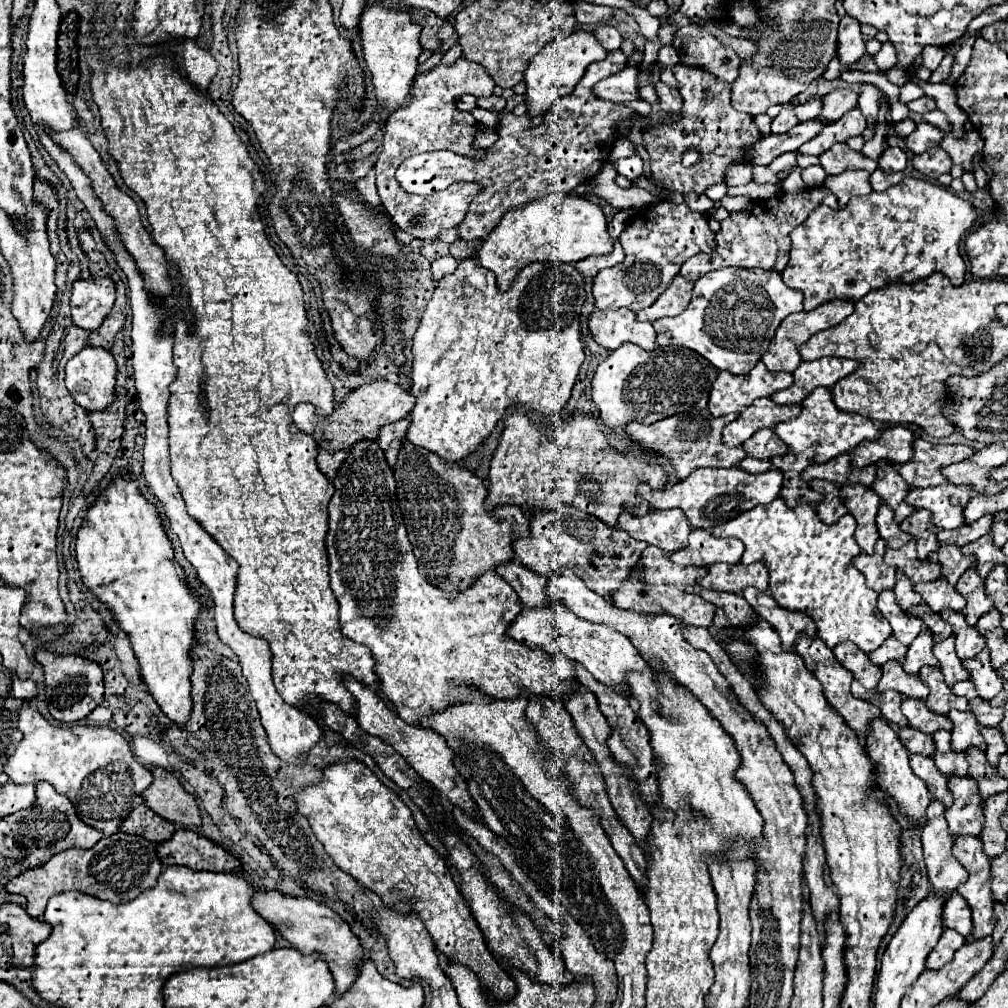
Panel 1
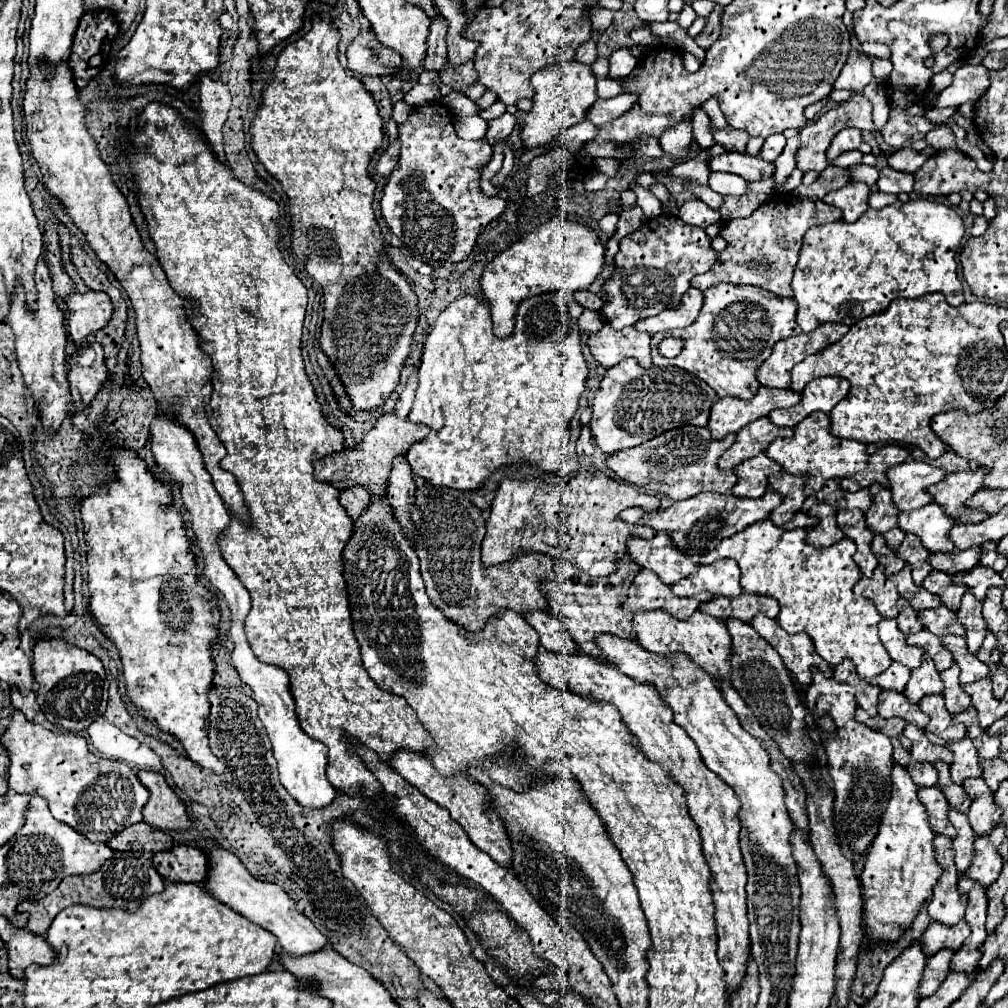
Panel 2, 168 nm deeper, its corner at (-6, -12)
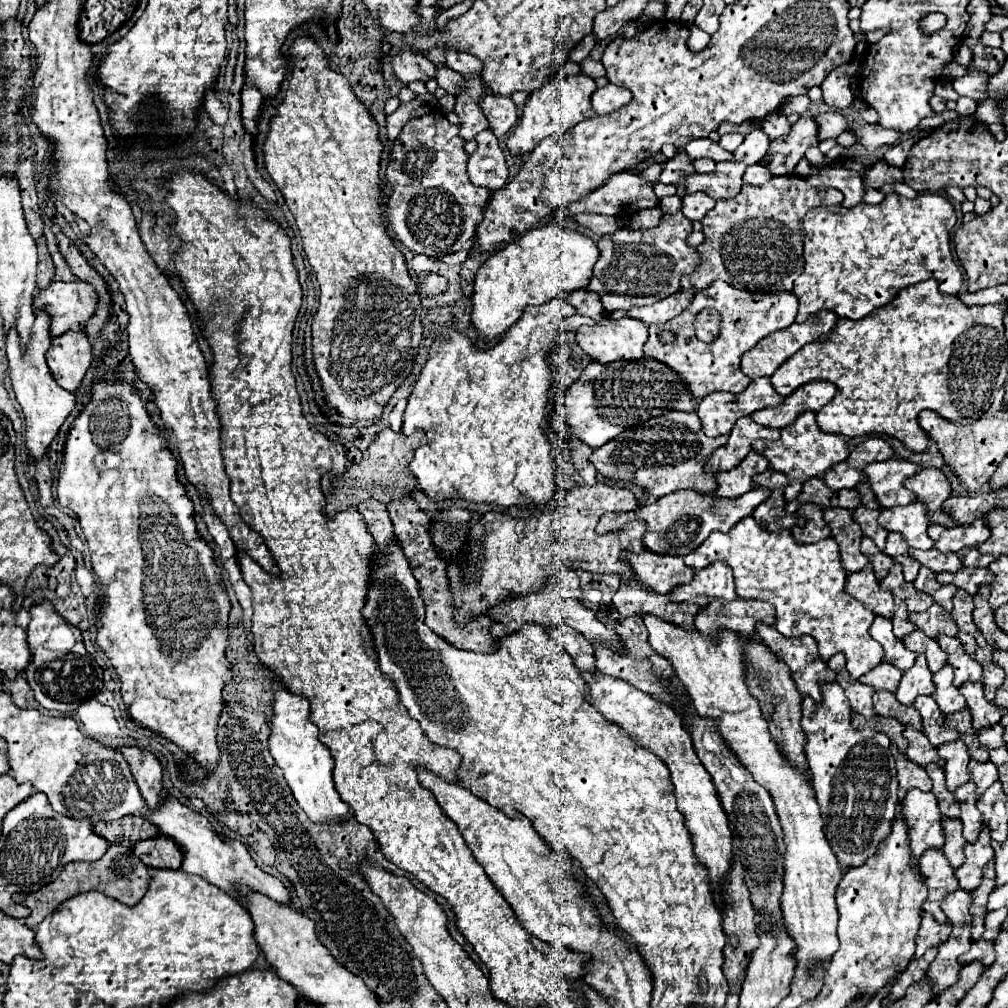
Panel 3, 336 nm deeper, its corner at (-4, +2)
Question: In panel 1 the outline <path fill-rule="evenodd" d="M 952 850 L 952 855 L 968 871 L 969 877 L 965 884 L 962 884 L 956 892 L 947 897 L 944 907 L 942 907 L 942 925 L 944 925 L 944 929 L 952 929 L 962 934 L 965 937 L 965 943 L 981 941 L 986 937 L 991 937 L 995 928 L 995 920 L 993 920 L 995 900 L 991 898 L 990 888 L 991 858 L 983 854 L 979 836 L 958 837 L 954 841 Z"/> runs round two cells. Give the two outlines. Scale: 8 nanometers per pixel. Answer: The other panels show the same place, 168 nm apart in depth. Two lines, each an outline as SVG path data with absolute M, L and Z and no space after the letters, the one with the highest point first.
M979 836L958 837L958 839L955 839L954 841L954 847L952 847L952 850L954 858L960 862L960 865L964 866L964 869L968 871L969 875L967 882L962 884L957 890L958 894L966 899L967 906L970 906L970 911L972 913L973 928L970 931L970 934L966 935L965 943L981 941L986 937L991 937L992 931L995 928L995 920L993 920L995 900L991 898L990 888L991 858L988 858L986 854L983 854Z
M958 891L947 897L941 917L944 929L952 929L964 937L970 934L973 928L970 906L967 906L966 899L960 896Z

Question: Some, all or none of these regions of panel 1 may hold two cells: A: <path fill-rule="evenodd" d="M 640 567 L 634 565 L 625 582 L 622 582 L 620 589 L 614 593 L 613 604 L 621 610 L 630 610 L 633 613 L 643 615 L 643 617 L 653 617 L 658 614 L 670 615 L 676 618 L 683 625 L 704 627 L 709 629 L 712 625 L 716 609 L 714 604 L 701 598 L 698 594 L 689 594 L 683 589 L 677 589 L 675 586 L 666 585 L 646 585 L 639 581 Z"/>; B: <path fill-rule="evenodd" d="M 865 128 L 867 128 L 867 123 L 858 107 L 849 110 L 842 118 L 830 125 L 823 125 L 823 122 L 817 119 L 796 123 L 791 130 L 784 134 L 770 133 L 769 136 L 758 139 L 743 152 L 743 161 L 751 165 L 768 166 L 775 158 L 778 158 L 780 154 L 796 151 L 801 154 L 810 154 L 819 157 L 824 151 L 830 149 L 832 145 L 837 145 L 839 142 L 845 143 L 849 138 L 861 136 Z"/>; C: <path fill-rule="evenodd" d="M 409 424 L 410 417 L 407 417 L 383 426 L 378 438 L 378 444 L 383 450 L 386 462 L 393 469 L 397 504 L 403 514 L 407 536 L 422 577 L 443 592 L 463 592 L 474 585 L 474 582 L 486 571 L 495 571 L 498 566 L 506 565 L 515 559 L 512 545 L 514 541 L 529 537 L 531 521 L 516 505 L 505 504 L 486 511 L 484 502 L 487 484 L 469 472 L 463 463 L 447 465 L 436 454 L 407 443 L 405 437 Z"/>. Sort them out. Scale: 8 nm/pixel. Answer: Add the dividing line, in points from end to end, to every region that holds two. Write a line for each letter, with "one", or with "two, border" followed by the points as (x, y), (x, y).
A: one
B: two, border (825, 125), (811, 137), (796, 150)
C: two, border (405, 441), (398, 450), (393, 468)

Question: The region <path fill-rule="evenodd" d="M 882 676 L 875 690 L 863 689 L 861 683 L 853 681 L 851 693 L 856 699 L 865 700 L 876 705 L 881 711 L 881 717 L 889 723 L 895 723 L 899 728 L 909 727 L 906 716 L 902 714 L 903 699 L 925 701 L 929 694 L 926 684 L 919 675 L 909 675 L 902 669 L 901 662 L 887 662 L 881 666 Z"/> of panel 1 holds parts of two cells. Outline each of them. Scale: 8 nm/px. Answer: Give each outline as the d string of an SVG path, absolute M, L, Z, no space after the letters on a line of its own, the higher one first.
M887 662L881 666L882 676L875 691L885 693L895 690L903 699L925 701L929 694L926 684L920 680L919 675L909 675L902 669L901 662Z
M853 681L851 693L856 699L865 700L869 704L876 705L881 711L881 717L885 718L888 723L895 723L899 728L909 727L907 718L901 710L903 697L899 693L895 693L895 690L879 693L879 691L863 689L861 683Z

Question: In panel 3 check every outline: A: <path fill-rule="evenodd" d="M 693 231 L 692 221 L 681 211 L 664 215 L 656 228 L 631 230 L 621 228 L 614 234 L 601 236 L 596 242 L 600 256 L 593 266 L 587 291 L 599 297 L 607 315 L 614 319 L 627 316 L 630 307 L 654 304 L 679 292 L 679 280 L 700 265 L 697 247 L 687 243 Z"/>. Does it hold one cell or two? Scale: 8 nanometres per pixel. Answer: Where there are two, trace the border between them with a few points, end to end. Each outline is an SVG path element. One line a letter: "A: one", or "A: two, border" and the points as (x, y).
A: one

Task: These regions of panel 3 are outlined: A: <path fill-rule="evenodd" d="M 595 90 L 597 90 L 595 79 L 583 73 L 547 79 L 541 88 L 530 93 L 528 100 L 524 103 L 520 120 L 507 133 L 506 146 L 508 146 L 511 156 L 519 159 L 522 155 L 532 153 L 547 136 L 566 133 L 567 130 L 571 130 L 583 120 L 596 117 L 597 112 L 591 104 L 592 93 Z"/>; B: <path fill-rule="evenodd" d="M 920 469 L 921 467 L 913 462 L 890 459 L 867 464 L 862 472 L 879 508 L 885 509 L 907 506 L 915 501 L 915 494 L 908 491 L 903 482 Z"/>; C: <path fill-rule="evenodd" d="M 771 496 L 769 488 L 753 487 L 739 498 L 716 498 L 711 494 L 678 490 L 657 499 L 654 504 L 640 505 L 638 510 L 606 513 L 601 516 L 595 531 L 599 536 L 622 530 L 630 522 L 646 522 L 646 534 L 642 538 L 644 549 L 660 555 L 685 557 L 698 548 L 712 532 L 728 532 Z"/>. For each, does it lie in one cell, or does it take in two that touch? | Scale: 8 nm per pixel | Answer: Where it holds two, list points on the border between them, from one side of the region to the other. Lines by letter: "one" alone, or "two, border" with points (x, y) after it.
A: one
B: one
C: one

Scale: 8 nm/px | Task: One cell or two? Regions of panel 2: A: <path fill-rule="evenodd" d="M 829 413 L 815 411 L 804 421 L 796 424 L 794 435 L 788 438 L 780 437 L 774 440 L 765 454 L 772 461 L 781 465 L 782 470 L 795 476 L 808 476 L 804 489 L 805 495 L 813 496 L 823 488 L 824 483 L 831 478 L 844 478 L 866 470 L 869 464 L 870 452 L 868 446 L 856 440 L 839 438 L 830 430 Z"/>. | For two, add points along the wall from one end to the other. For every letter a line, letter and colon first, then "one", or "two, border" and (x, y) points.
A: one

